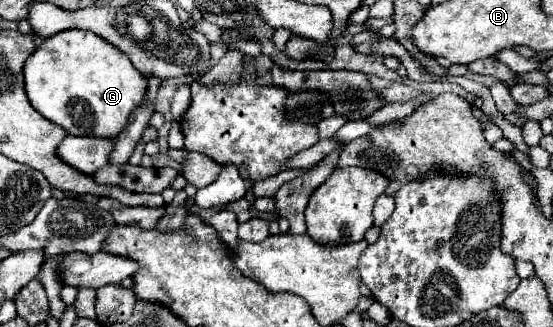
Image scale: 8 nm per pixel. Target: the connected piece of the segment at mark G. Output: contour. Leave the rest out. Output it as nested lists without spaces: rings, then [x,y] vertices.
[[[67,30],[45,38],[25,62],[23,72],[31,106],[73,136],[115,138],[147,90],[145,76],[131,60],[89,30]]]

